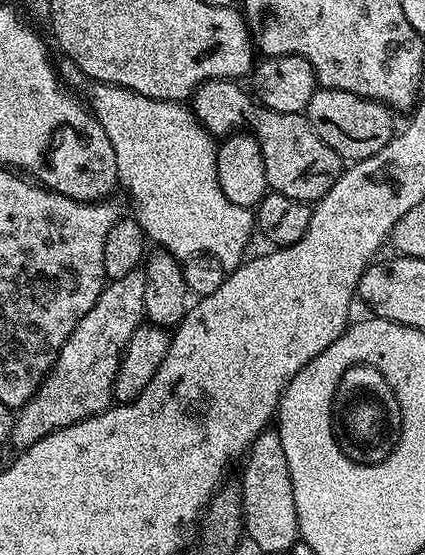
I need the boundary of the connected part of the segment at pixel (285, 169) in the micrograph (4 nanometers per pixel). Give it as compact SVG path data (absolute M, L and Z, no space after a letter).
M263 108L254 117L253 136L258 138L260 151L264 155L264 171L267 186L280 195L317 203L334 186L342 170L342 156L311 127L309 119L300 113L275 113Z

